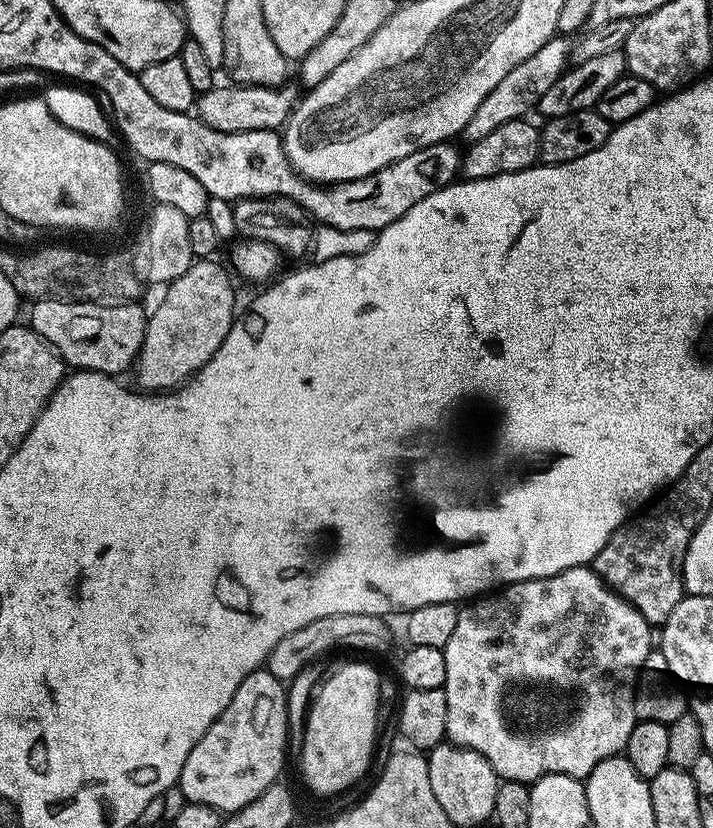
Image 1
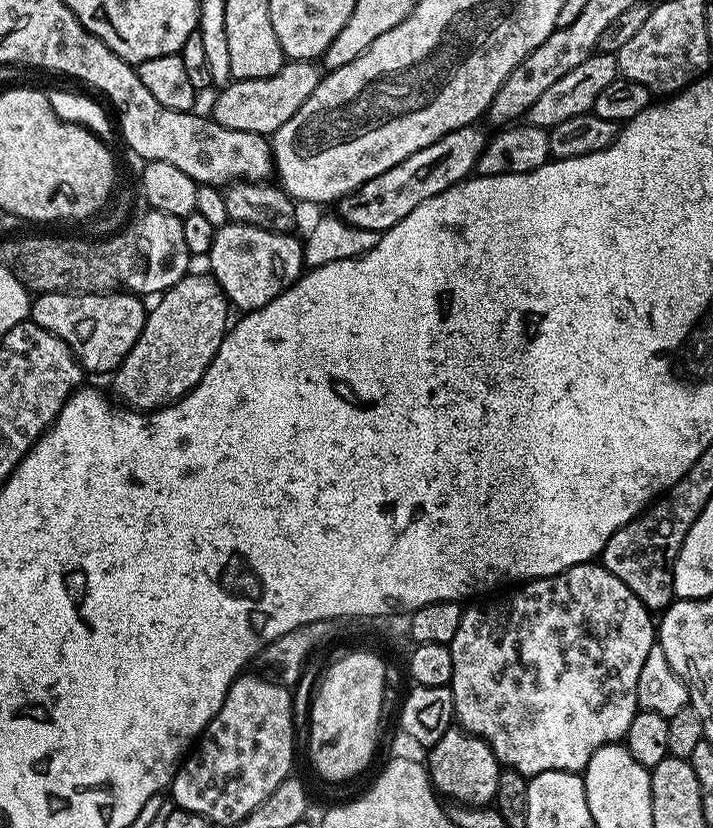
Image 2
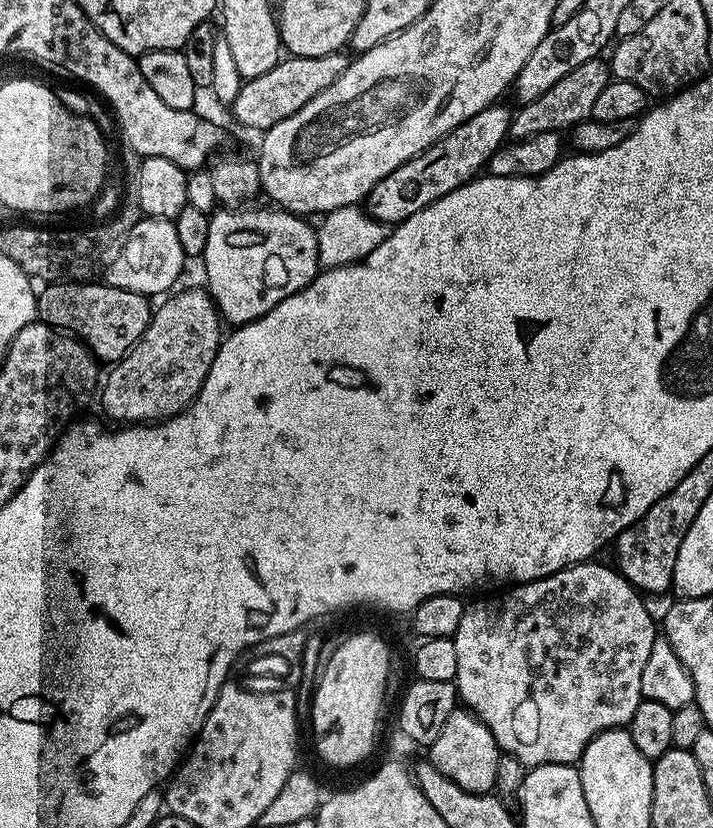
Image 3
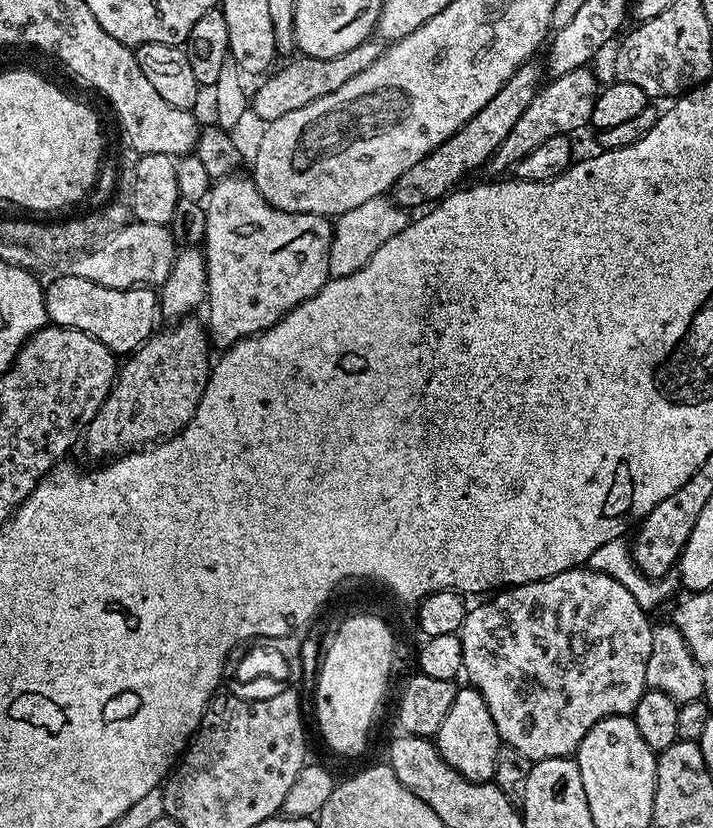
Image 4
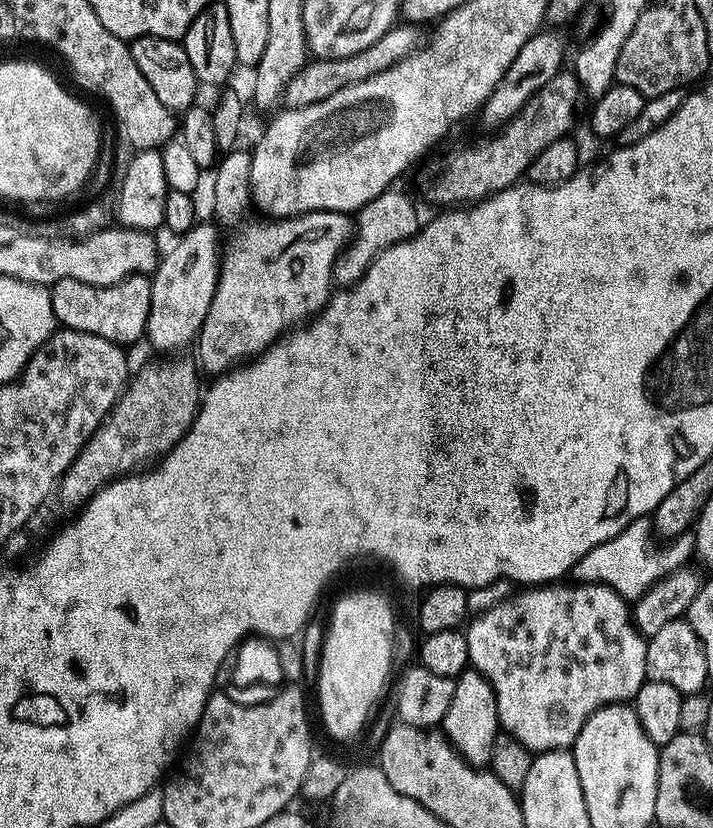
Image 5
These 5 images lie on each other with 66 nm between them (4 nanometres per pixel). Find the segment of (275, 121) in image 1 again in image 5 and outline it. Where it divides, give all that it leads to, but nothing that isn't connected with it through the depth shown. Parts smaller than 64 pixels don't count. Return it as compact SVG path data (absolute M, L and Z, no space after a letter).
M402 24L389 29L377 42L374 42L374 46L366 46L366 50L358 50L358 54L350 54L346 58L333 60L309 59L304 68L298 70L294 78L290 78L288 89L284 91L283 103L288 108L310 106L314 102L322 102L330 98L330 94L338 94L338 90L346 86L354 86L356 82L374 78L374 74L389 69L390 66L416 51L422 40L419 32L421 31L415 25Z

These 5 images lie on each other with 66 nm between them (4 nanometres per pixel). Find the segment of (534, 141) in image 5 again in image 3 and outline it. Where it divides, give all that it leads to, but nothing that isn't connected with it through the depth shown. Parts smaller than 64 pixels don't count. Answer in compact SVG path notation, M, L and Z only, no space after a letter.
M597 58L590 62L582 62L575 70L570 70L566 78L558 78L546 94L534 98L534 102L520 104L515 109L512 117L511 135L517 140L525 140L534 134L543 132L559 132L571 130L575 124L581 124L583 120L589 119L594 110L594 101L606 90L610 79L610 68L603 59Z

